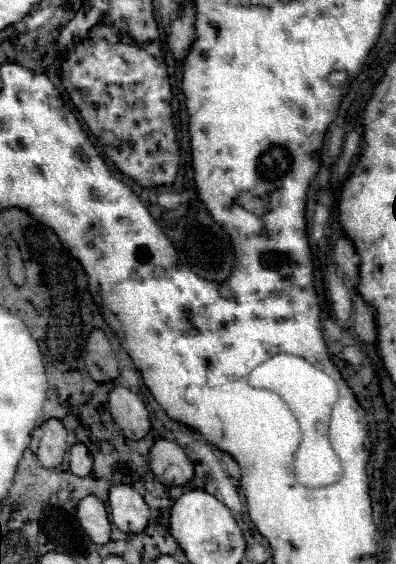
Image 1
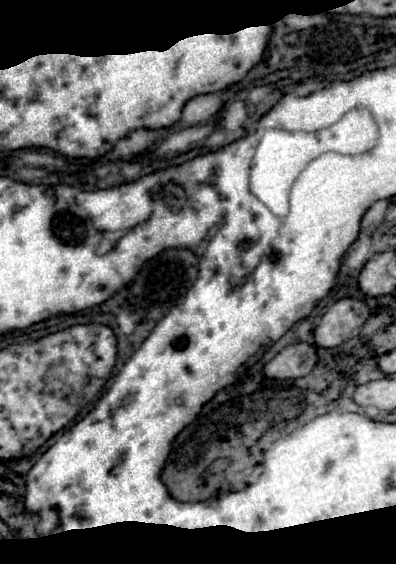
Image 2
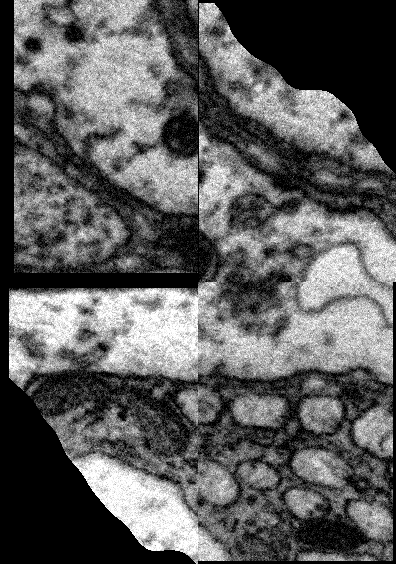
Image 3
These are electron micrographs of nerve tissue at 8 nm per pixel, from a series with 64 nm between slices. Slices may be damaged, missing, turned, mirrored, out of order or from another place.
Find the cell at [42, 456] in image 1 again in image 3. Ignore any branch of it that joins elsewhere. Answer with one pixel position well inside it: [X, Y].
[220, 487]

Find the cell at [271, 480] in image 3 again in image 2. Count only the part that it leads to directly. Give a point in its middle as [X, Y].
[395, 361]

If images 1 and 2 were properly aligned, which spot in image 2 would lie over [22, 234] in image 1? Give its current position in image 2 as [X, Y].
[185, 464]

